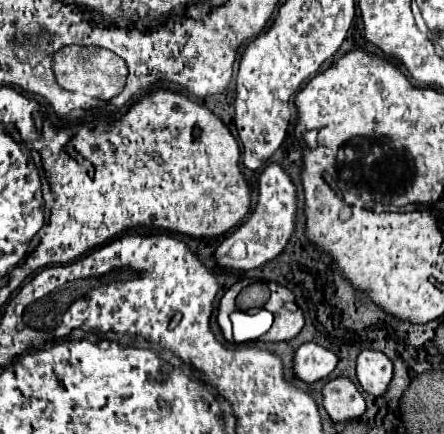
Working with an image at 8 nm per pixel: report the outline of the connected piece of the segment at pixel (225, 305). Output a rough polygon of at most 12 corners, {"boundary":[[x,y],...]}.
{"boundary":[[238,287],[222,295],[218,303],[218,325],[228,343],[232,343],[230,317]]}

